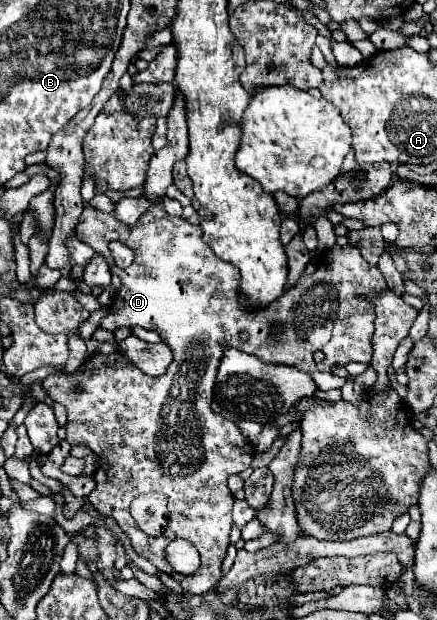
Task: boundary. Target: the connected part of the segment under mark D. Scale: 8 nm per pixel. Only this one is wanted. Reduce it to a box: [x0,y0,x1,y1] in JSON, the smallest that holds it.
[42,90,388,594]

